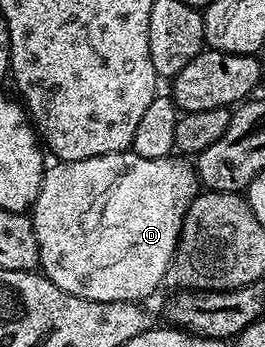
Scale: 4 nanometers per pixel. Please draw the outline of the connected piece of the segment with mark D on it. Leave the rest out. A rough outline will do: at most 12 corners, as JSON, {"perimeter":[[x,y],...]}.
{"perimeter":[[132,150],[54,162],[42,275],[92,302],[167,279],[200,191]]}

